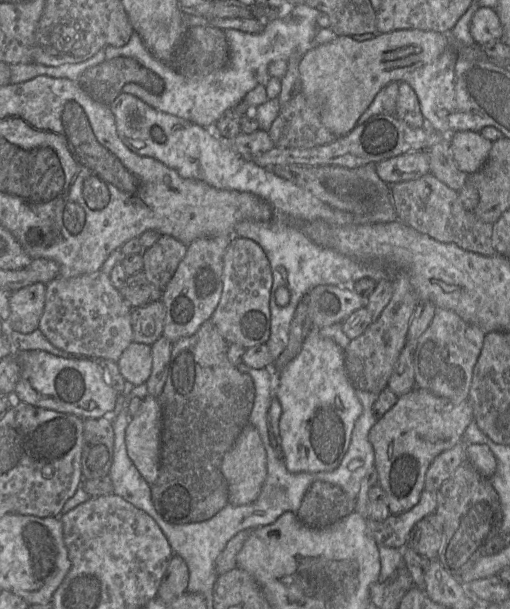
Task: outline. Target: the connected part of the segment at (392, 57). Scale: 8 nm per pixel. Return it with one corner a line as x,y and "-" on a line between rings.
403,29
375,34
366,41
337,36
329,43
311,48
302,57
299,66
301,92
316,108
322,123
338,138
342,137
355,128
379,90
391,82
401,82
407,74
434,62
450,43
467,60
489,59
479,46
466,46
449,34

